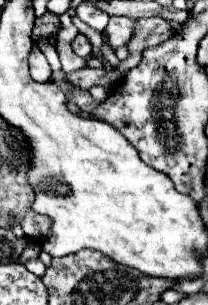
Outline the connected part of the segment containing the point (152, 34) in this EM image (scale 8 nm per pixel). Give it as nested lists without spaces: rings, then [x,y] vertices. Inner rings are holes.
[[[141,18],[137,20],[137,26],[135,26],[135,34],[133,38],[129,40],[127,48],[129,48],[129,60],[123,62],[123,74],[137,66],[139,60],[141,60],[141,52],[147,48],[147,46],[157,46],[161,44],[163,40],[167,40],[171,36],[171,28],[169,24],[163,20],[163,18]]]

